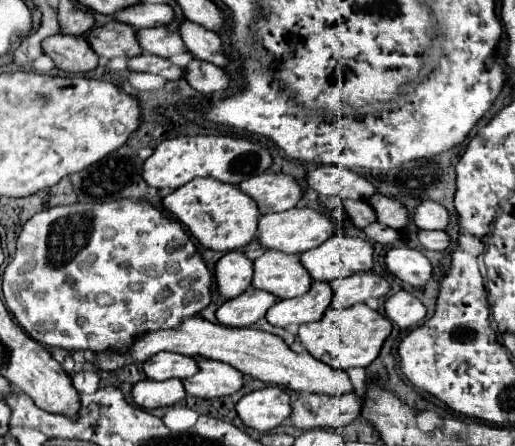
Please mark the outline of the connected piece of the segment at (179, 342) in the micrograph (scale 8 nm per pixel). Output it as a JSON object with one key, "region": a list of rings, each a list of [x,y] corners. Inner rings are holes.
{"region":[[[192,316],[190,320],[184,320],[178,328],[172,328],[172,330],[158,330],[158,332],[148,332],[146,336],[140,336],[134,342],[134,346],[130,348],[130,352],[124,356],[120,356],[116,352],[96,354],[96,368],[98,370],[116,370],[130,362],[144,362],[146,358],[150,358],[152,354],[156,354],[160,350],[228,362],[234,368],[246,372],[246,376],[250,376],[250,378],[256,378],[256,380],[262,380],[268,384],[278,384],[288,390],[334,394],[334,396],[354,390],[346,372],[330,368],[328,364],[314,360],[310,354],[292,352],[280,336],[274,336],[270,332],[256,330],[256,328],[232,328],[232,326],[212,324],[212,322],[204,320],[202,316]]]}

